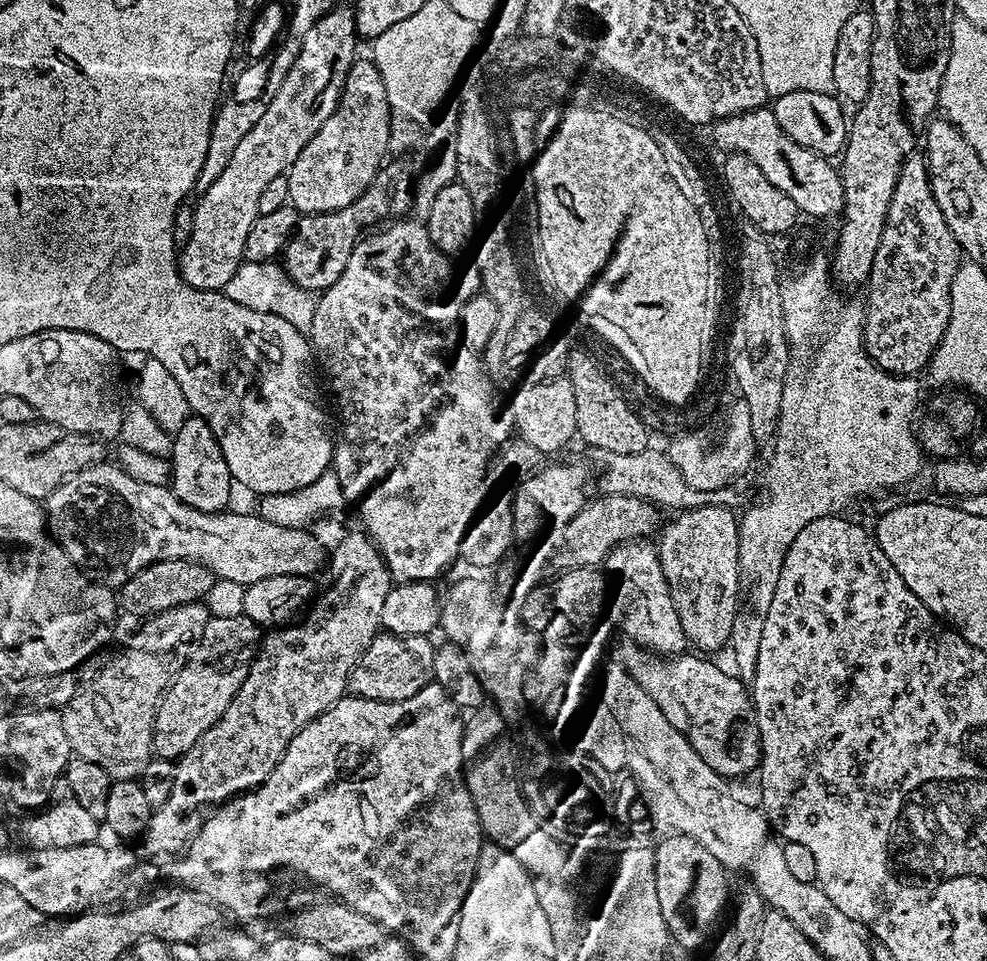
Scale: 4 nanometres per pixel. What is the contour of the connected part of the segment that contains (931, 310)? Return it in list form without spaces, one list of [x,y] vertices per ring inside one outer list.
[[[905,155],[898,182],[894,186],[894,194],[890,198],[890,210],[886,214],[882,242],[878,242],[878,254],[874,254],[874,266],[866,281],[868,309],[862,312],[864,348],[868,357],[875,360],[883,372],[890,372],[893,376],[916,376],[927,369],[950,322],[952,279],[961,263],[962,251],[959,243],[947,226],[946,218],[942,218],[942,210],[938,210],[938,204],[934,202],[925,157]]]

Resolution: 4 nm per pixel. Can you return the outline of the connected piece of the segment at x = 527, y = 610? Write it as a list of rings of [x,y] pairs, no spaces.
[[[595,567],[562,572],[530,590],[528,597],[519,605],[518,615],[530,631],[537,632],[545,640],[573,646],[583,645],[587,641],[584,639],[595,630],[604,612],[603,575],[605,573]]]

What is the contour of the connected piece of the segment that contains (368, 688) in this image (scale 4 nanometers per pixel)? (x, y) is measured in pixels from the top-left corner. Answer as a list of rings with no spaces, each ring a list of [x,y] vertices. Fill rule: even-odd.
[[[381,631],[366,646],[348,679],[347,691],[367,700],[405,700],[433,683],[436,648],[428,636],[393,636]]]

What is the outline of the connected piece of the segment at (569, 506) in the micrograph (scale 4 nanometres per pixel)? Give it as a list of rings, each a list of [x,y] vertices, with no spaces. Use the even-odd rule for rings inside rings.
[[[552,464],[541,467],[539,470],[523,477],[512,496],[512,509],[514,510],[514,534],[516,540],[535,541],[541,534],[548,532],[551,528],[565,526],[566,522],[574,518],[586,505],[584,491],[588,488],[588,468],[584,464]]]

